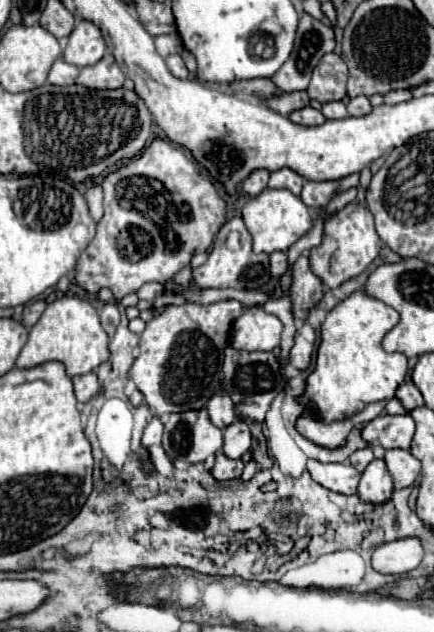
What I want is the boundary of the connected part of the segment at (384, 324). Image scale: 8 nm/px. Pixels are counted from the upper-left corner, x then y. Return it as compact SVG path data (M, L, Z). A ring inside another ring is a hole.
M364 290L352 292L346 300L342 300L338 306L330 310L322 324L322 344L318 348L316 356L316 368L308 376L306 382L306 394L302 402L314 402L320 410L320 420L314 420L310 412L300 416L296 422L296 428L302 436L312 440L314 444L326 446L326 448L340 448L344 446L344 440L352 428L362 428L368 420L380 416L384 412L384 406L388 400L394 398L396 388L406 378L406 362L408 358L404 354L388 354L382 350L382 338L400 322L400 314L386 306L384 302L368 296Z

